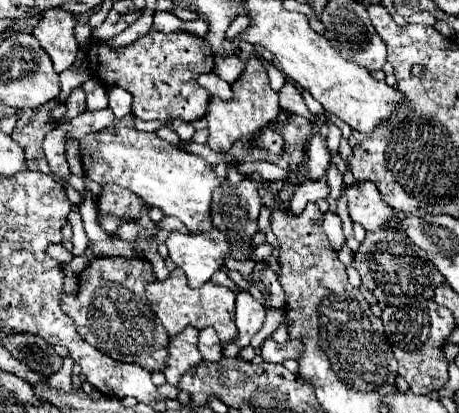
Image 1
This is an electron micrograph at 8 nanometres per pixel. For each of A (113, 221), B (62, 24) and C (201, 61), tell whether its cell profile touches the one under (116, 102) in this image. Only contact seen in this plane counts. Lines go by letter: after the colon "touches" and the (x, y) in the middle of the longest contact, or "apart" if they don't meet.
A: apart
B: apart
C: touches (127, 91)

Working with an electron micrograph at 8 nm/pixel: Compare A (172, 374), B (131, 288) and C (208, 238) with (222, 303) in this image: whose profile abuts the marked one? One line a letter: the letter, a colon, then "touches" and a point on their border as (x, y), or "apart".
A: touches (185, 327)
B: touches (153, 309)
C: touches (187, 280)

